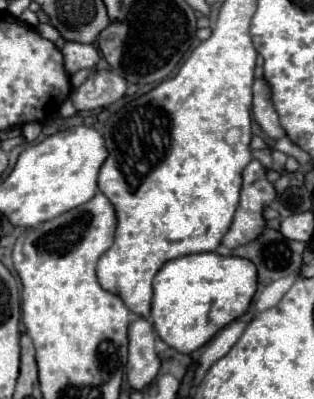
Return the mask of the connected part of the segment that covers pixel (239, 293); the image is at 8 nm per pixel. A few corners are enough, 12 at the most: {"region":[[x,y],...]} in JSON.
{"region":[[197,253],[153,279],[151,317],[179,353],[241,317],[249,259]]}

